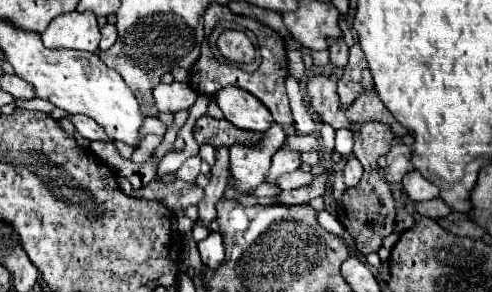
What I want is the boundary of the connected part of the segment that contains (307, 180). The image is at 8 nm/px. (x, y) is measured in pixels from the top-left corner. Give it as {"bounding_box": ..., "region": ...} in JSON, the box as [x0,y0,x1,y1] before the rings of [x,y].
{"bounding_box":[277,168,314,190],"region":[[[300,168],[293,172],[293,174],[283,174],[277,178],[277,186],[281,190],[297,189],[309,185],[314,178],[311,172],[304,172]]]}

